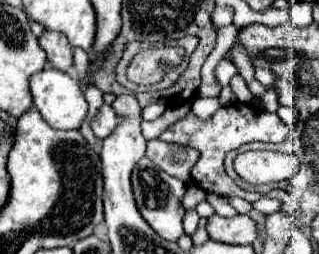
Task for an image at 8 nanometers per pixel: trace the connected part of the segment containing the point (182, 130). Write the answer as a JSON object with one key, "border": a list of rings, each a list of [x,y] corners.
{"border":[[[242,103],[242,105],[228,105],[228,107],[220,107],[208,121],[200,121],[192,111],[176,121],[174,125],[170,125],[162,135],[160,139],[166,139],[170,143],[178,143],[178,145],[184,145],[184,147],[194,147],[200,151],[200,159],[198,163],[194,165],[192,169],[192,179],[194,183],[204,189],[206,193],[216,193],[220,197],[230,197],[230,195],[236,195],[236,197],[242,197],[250,203],[258,201],[260,199],[260,193],[248,193],[248,191],[242,191],[226,173],[224,173],[224,157],[228,151],[244,145],[244,143],[250,143],[250,141],[268,141],[268,143],[282,143],[284,137],[290,133],[290,127],[280,119],[278,113],[268,113],[256,105],[248,105],[248,103]]]}

